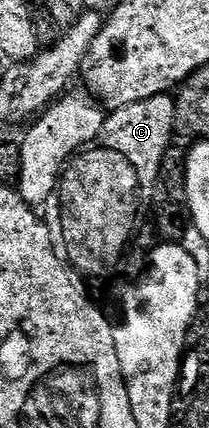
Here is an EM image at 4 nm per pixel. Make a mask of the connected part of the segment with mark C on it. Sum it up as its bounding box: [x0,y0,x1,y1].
[98,93,175,182]

